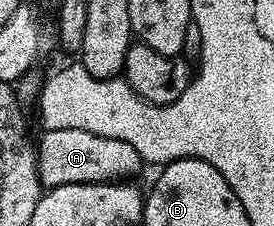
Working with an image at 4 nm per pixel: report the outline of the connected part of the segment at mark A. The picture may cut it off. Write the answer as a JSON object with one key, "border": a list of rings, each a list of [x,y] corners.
{"border":[[[55,129],[42,134],[41,144],[36,144],[37,172],[42,188],[52,189],[80,183],[111,183],[125,181],[143,167],[143,161],[127,141],[115,137],[95,137],[83,129]]]}

